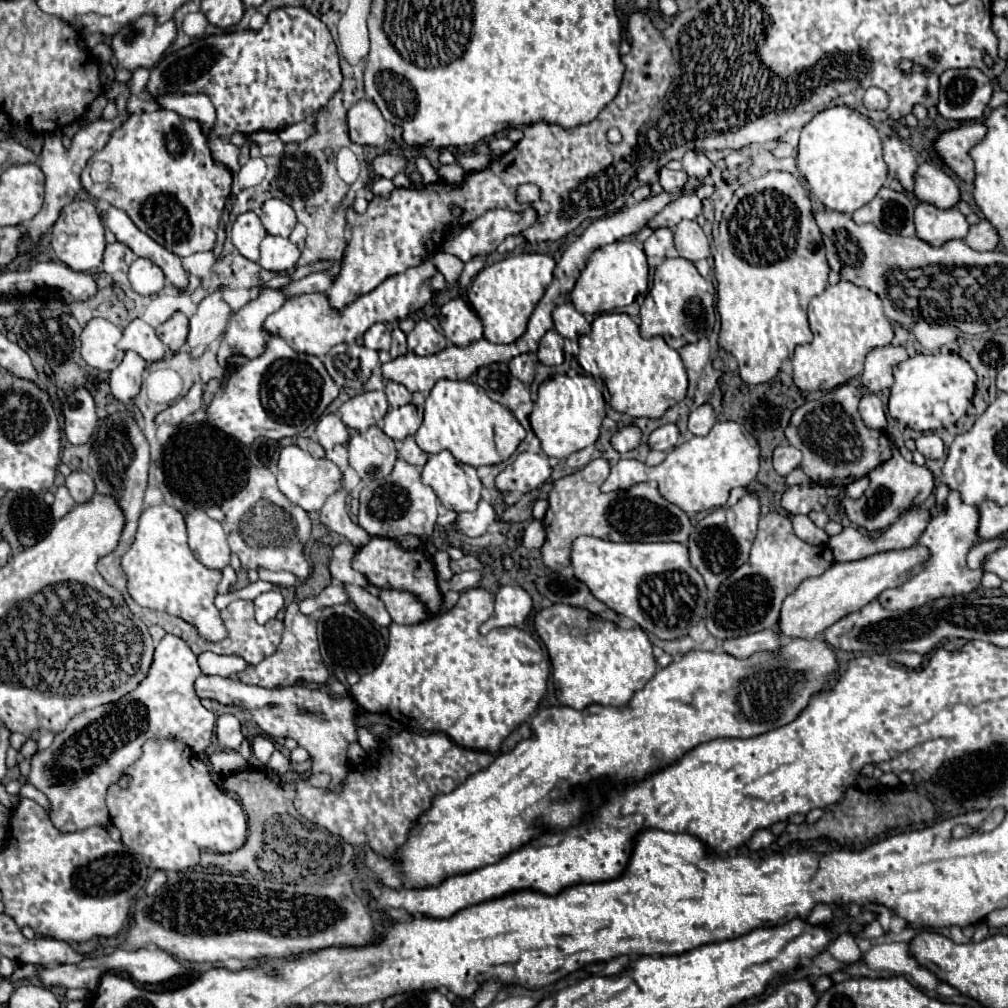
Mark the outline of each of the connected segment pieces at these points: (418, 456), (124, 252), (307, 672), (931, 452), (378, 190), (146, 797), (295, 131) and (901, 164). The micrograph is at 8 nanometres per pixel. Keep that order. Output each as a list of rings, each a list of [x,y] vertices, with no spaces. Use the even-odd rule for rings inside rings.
[[[406,437],[402,449],[398,451],[398,459],[406,461],[406,463],[410,463],[410,465],[416,465],[416,467],[424,467],[424,463],[428,461],[428,453],[424,453],[424,451],[416,445],[414,437]]]
[[[116,241],[112,245],[106,245],[102,269],[106,273],[110,273],[110,275],[114,275],[114,273],[126,273],[130,269],[134,259],[136,259],[136,255],[132,253],[132,249],[128,249],[126,245]]]
[[[290,603],[286,607],[286,617],[284,617],[284,633],[282,633],[282,641],[276,649],[274,655],[266,657],[262,663],[258,665],[250,665],[246,671],[242,671],[238,675],[238,679],[242,683],[248,685],[258,685],[258,687],[278,687],[278,685],[292,685],[296,679],[304,679],[304,681],[316,681],[316,683],[326,683],[328,679],[328,669],[322,663],[320,651],[318,651],[318,639],[316,639],[316,621],[312,615],[302,615],[298,611],[296,603]]]
[[[926,433],[916,439],[916,449],[926,457],[926,459],[940,459],[944,457],[944,441],[936,433]]]
[[[376,179],[374,181],[374,185],[372,185],[372,191],[374,191],[374,195],[380,195],[380,197],[386,197],[386,195],[390,195],[390,191],[394,189],[394,183],[390,181],[390,179]]]
[[[152,739],[150,743],[146,743],[146,747],[142,747],[142,757],[132,763],[126,773],[132,777],[130,785],[126,789],[110,785],[106,803],[110,809],[112,825],[118,827],[122,833],[122,843],[138,851],[146,859],[146,865],[150,869],[184,871],[200,863],[202,849],[214,853],[232,853],[244,845],[248,837],[248,825],[242,807],[238,805],[238,801],[218,789],[218,785],[212,781],[208,767],[200,759],[196,759],[190,747],[186,747],[184,743],[178,743],[174,739]]]
[[[302,121],[302,123],[296,123],[296,125],[290,125],[286,127],[284,131],[278,133],[278,139],[282,143],[302,143],[306,141],[310,135],[316,133],[316,127],[312,121]]]
[[[896,135],[886,137],[882,145],[884,145],[884,161],[890,169],[890,175],[896,177],[908,193],[912,193],[914,171],[918,167],[918,159],[914,151],[906,143],[902,143],[902,139]]]

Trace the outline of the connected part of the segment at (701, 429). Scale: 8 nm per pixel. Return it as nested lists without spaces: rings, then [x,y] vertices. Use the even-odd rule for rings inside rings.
[[[700,405],[698,409],[694,409],[694,411],[690,413],[688,429],[690,429],[694,435],[708,435],[714,423],[716,423],[716,415],[714,415],[712,407],[710,407],[710,405]]]

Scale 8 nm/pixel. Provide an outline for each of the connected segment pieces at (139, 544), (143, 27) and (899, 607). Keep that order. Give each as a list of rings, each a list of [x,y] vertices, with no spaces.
[[[154,505],[142,511],[136,539],[122,557],[122,569],[128,575],[128,593],[138,605],[184,619],[196,627],[204,641],[218,643],[228,637],[228,629],[214,605],[222,573],[210,571],[194,559],[188,549],[186,521],[178,509],[170,505]]]
[[[144,15],[124,27],[112,39],[112,55],[118,59],[118,65],[134,73],[140,67],[150,69],[158,63],[162,53],[170,47],[176,37],[174,21],[156,25],[152,15]]]
[[[948,495],[948,509],[938,513],[930,519],[928,527],[922,531],[918,545],[926,547],[930,551],[928,561],[924,563],[924,569],[910,577],[904,585],[886,589],[878,595],[878,601],[884,609],[890,611],[910,611],[916,607],[922,607],[928,601],[940,599],[940,597],[954,597],[964,595],[980,585],[980,577],[984,574],[982,567],[977,570],[966,567],[966,553],[968,549],[978,541],[978,507],[976,505],[964,505],[958,495]]]

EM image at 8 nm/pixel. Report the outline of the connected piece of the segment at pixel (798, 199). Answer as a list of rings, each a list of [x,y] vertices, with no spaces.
[[[770,171],[734,191],[734,197],[724,209],[724,217],[720,221],[714,275],[717,282],[716,309],[722,323],[718,345],[736,357],[744,383],[758,385],[770,381],[780,371],[782,361],[794,355],[798,345],[812,341],[806,309],[810,299],[826,289],[828,271],[830,267],[826,263],[818,225],[812,217],[808,191],[792,173]]]

